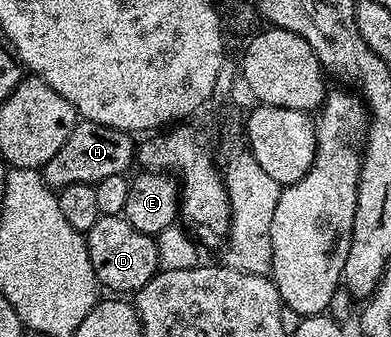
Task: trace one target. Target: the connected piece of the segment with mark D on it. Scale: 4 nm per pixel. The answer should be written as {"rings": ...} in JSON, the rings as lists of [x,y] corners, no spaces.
{"rings":[[[123,215],[101,216],[96,226],[84,235],[88,258],[91,259],[99,285],[103,289],[111,288],[114,291],[111,293],[136,294],[160,271],[157,239],[136,230],[136,226],[129,224]]]}

